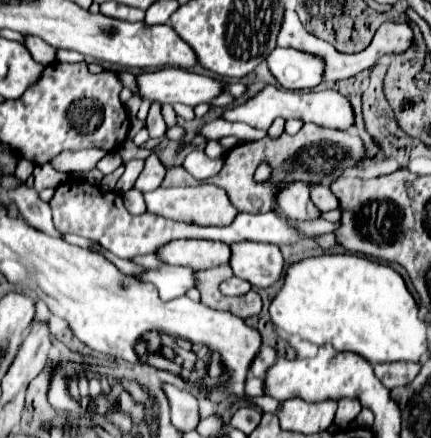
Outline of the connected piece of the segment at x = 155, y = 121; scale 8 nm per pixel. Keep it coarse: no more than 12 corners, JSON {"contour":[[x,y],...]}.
{"contour":[[152,103],[146,129],[150,139],[164,137],[166,123],[160,105]]}

